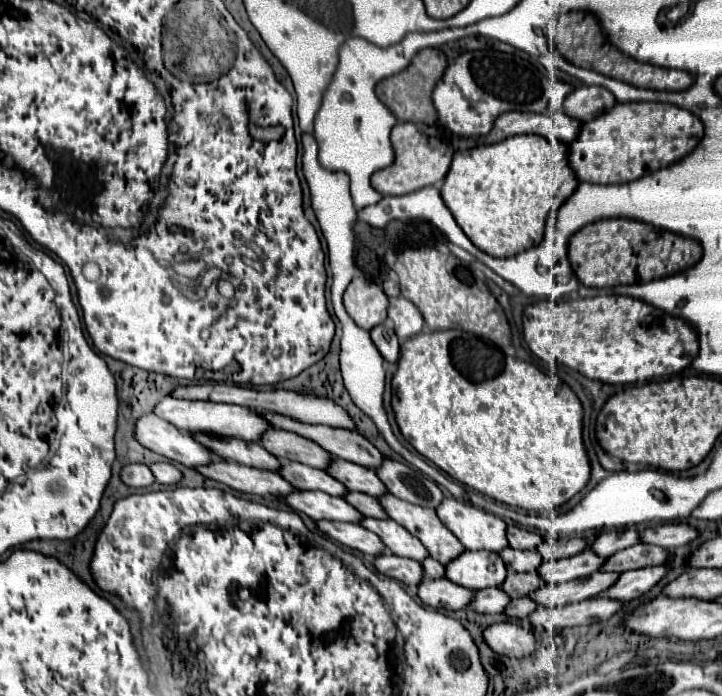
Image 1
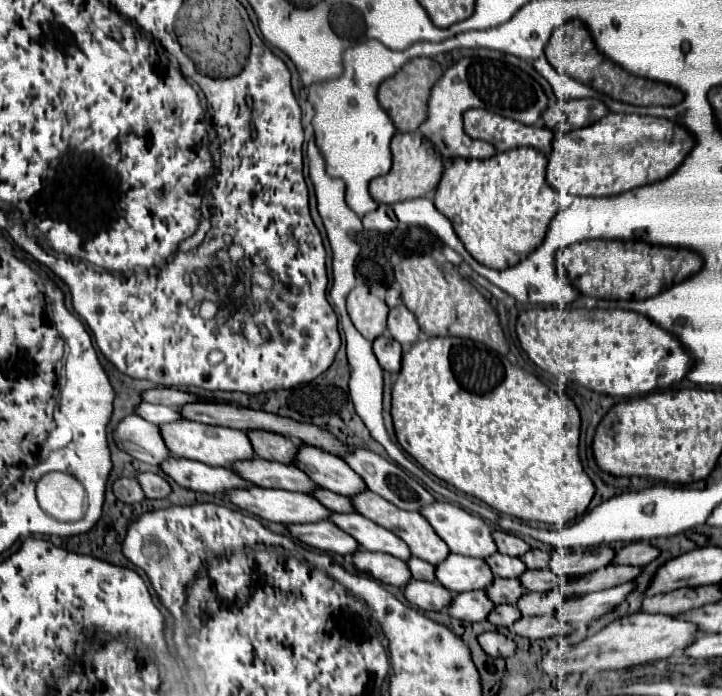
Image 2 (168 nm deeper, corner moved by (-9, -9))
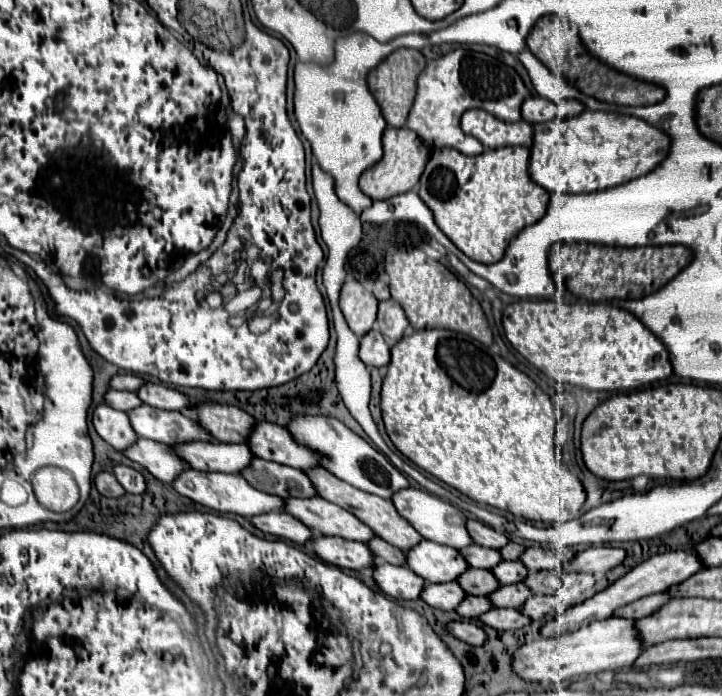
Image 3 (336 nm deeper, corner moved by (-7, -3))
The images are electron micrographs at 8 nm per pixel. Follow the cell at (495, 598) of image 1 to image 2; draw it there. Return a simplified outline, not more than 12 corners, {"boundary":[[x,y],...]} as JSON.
{"boundary":[[485,590],[455,594],[451,618],[481,622],[493,602]]}

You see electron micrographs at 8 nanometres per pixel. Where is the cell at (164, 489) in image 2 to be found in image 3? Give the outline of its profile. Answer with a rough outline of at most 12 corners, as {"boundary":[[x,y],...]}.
{"boundary":[[131,466],[113,468],[127,492],[143,494],[147,490],[143,474]]}

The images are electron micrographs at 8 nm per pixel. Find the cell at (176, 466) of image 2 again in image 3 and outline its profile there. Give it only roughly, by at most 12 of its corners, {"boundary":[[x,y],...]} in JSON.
{"boundary":[[139,438],[125,450],[157,480],[171,484],[187,462],[173,446]]}

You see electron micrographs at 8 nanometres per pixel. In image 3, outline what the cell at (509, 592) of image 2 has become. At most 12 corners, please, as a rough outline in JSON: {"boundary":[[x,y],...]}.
{"boundary":[[469,568],[457,582],[471,596],[489,596],[501,586],[491,570]]}

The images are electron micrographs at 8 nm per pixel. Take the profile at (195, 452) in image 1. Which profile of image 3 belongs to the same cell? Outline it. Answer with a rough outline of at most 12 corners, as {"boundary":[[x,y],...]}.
{"boundary":[[95,408],[97,434],[121,452],[139,440],[127,412]]}

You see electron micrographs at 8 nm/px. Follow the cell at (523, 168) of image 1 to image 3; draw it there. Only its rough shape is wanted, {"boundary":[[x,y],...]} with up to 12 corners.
{"boundary":[[525,146],[433,150],[419,196],[495,264],[551,194]]}

